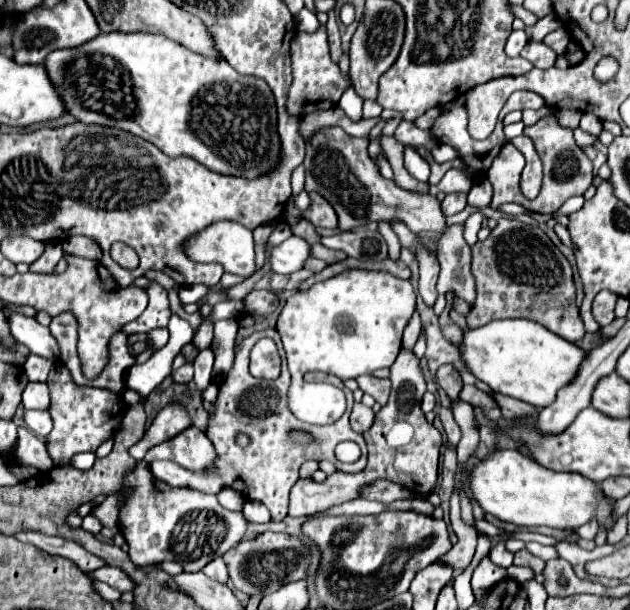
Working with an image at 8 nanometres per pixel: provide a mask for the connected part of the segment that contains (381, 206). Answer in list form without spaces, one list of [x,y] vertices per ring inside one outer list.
[[[327,128],[327,130],[319,132],[317,136],[313,136],[313,140],[307,142],[307,156],[303,162],[305,164],[305,190],[315,190],[325,200],[329,200],[329,204],[337,212],[339,230],[353,230],[353,228],[365,226],[369,222],[379,222],[379,220],[389,222],[391,218],[399,218],[409,228],[413,228],[413,232],[417,232],[417,234],[419,232],[443,232],[447,222],[445,222],[445,214],[441,212],[441,204],[439,204],[437,196],[407,192],[407,190],[399,188],[395,182],[385,180],[379,174],[377,164],[369,158],[367,146],[369,146],[369,136],[355,138],[355,142],[353,142],[353,138],[341,128]]]

